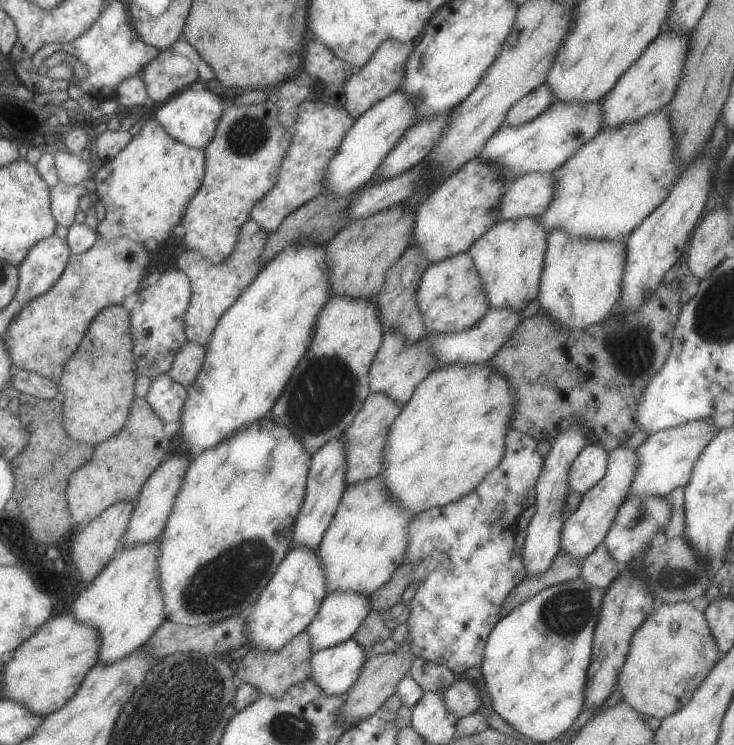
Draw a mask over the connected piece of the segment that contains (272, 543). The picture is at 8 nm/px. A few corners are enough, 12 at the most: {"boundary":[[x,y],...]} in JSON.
{"boundary":[[270,416],[202,451],[160,536],[167,619],[247,616],[312,455]]}

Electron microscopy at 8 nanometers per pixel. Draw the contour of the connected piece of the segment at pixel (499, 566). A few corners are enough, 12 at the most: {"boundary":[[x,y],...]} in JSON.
{"boundary":[[537,440],[456,502],[416,513],[415,655],[481,668],[527,576],[516,519],[535,504]]}

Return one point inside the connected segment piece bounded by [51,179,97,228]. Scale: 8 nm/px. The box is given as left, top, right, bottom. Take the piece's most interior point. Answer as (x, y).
(64, 198)

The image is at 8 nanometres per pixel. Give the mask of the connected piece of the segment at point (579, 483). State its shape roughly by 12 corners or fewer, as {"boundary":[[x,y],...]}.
{"boundary":[[590,443],[574,459],[571,490],[584,494],[607,471],[609,452]]}

